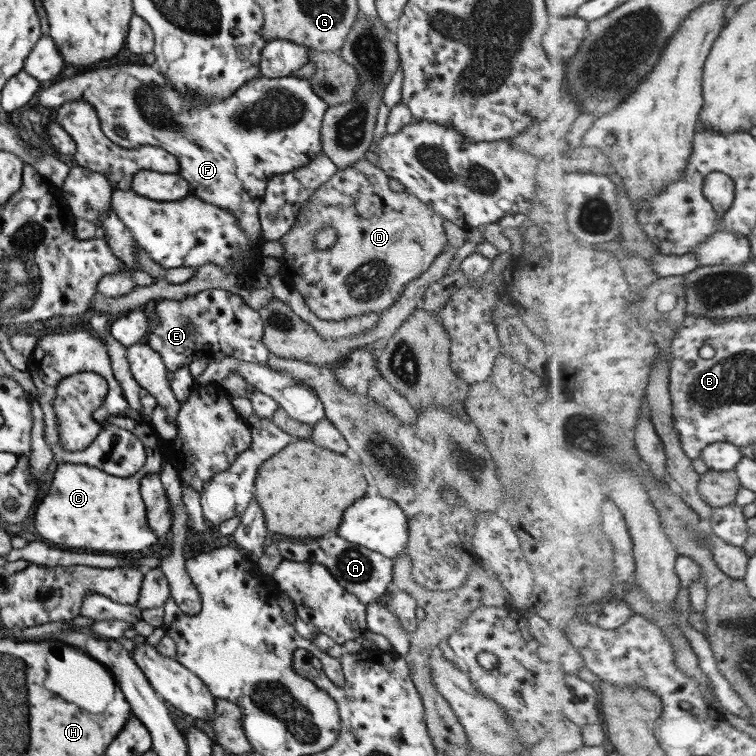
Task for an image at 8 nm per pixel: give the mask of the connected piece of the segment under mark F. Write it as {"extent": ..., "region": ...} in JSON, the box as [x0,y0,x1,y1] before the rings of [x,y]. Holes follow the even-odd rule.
{"extent":[35,62,327,245],"region":[[[140,62],[137,65],[125,64],[82,71],[72,78],[50,83],[47,88],[41,88],[35,97],[37,106],[49,108],[67,101],[79,102],[81,99],[95,109],[101,131],[116,146],[125,149],[155,146],[171,154],[177,160],[178,175],[188,182],[191,192],[203,199],[203,202],[231,211],[253,245],[265,241],[258,221],[258,206],[267,179],[306,166],[322,154],[320,126],[327,105],[311,91],[308,80],[290,75],[282,78],[257,76],[239,86],[233,94],[228,94],[222,102],[205,103],[199,99],[193,101],[197,97],[191,93],[184,98],[155,67]],[[117,130],[123,130],[125,136],[119,136]]]}

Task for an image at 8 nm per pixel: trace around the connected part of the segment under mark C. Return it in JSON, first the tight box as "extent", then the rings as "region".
{"extent":[32,416,163,552],"region":[[[107,416],[105,423],[119,426],[139,438],[144,446],[145,460],[135,474],[127,478],[105,474],[93,466],[79,463],[58,464],[45,494],[37,500],[32,526],[44,541],[85,548],[93,552],[135,552],[152,547],[157,538],[146,526],[146,512],[139,495],[139,481],[145,473],[157,473],[163,465],[159,451],[161,438],[151,424],[144,419],[134,420],[127,416]]]}

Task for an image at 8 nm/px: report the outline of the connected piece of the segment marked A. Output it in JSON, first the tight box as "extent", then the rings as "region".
{"extent":[275,532,392,605],"region":[[[331,532],[331,536],[323,536],[313,539],[309,544],[299,542],[278,541],[275,546],[284,560],[293,562],[308,561],[323,565],[335,578],[335,582],[345,589],[349,594],[353,594],[364,605],[375,603],[383,593],[387,592],[387,584],[391,581],[392,560],[385,558],[382,554],[367,550],[341,538]]]}

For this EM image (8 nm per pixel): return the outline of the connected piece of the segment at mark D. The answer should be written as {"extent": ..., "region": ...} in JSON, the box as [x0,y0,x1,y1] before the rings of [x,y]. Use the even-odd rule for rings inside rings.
{"extent":[279,159,447,321],"region":[[[363,159],[335,171],[313,190],[296,214],[295,223],[279,239],[284,250],[279,260],[292,272],[297,292],[317,318],[338,321],[371,310],[381,316],[381,312],[399,299],[405,285],[425,272],[437,254],[447,246],[443,220],[441,215],[406,190],[391,191],[386,174]],[[323,225],[335,228],[335,244],[319,250],[313,246],[313,237]]]}

